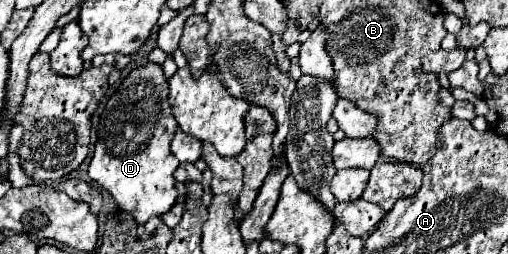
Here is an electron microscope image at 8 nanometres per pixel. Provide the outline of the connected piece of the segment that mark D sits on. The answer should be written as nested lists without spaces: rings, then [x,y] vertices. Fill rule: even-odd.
[[[155,62],[133,68],[109,96],[101,112],[89,178],[105,188],[117,206],[133,214],[139,224],[145,224],[151,216],[165,214],[179,196],[173,178],[179,162],[169,150],[177,130],[179,126],[169,106],[169,84],[163,66]]]

